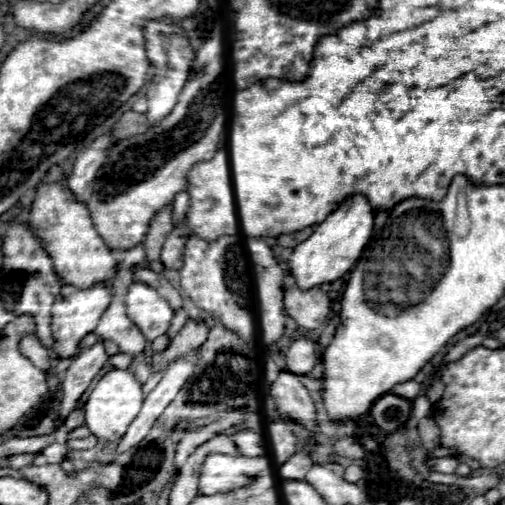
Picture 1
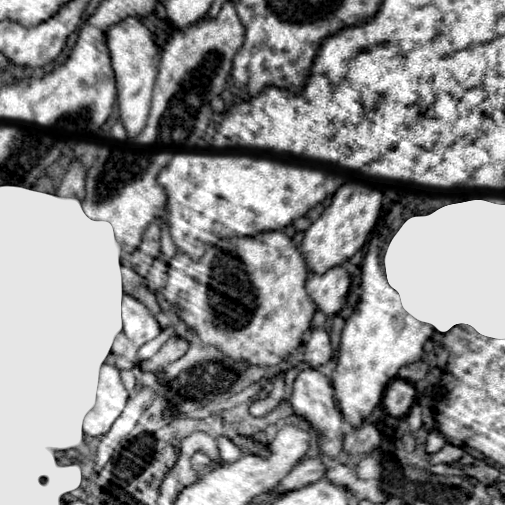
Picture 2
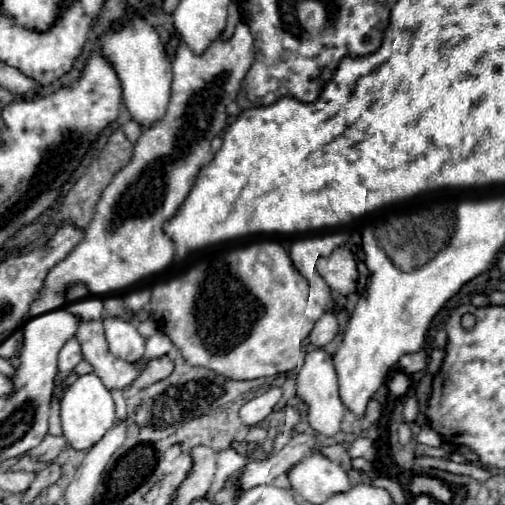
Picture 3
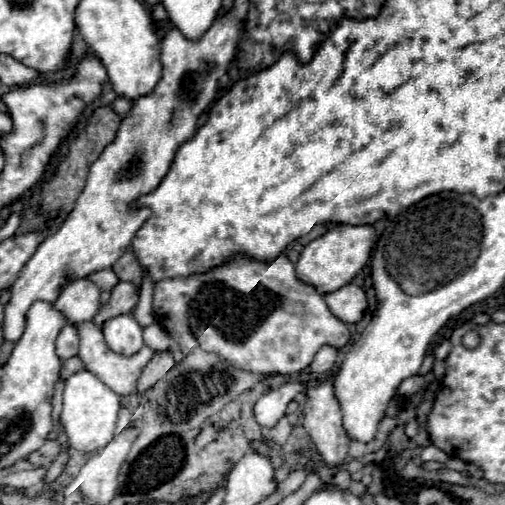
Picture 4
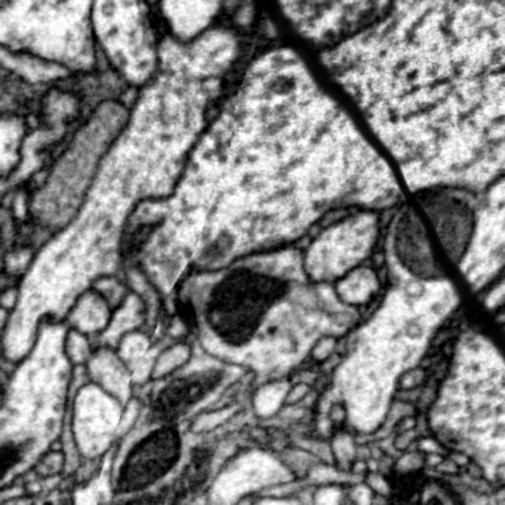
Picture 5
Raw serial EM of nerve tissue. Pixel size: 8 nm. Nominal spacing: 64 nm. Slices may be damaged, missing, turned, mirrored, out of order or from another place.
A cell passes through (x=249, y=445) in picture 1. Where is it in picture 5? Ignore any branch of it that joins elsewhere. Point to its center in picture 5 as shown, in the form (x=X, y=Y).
(x=251, y=470)

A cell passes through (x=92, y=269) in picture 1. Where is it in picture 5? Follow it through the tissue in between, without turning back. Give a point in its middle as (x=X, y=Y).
(x=91, y=316)

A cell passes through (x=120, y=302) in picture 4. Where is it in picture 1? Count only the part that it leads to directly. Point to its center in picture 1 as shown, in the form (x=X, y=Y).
(x=172, y=259)

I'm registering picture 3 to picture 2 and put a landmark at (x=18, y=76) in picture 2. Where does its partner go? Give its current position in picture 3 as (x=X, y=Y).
(x=24, y=86)

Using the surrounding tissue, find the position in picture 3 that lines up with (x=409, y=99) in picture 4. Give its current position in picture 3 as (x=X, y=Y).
(x=424, y=96)

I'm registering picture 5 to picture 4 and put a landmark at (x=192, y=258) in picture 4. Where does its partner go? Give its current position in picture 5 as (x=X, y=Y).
(x=221, y=240)

